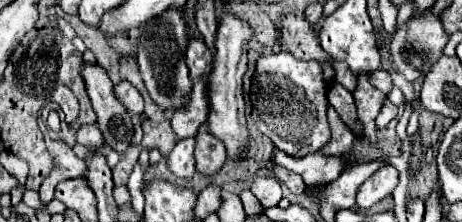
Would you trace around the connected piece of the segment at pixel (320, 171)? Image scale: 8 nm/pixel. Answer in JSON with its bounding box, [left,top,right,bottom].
[274,150,342,186]

